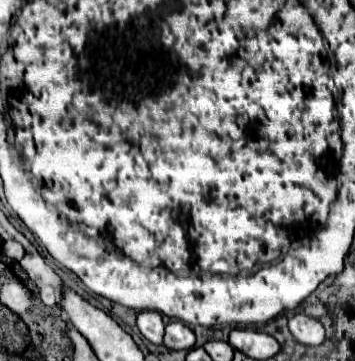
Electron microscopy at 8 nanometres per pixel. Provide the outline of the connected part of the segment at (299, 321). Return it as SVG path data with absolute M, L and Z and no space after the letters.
M294 313L288 319L288 327L290 327L292 335L296 337L296 341L300 341L302 345L320 345L320 343L324 343L324 327L314 317L308 317L304 313Z

